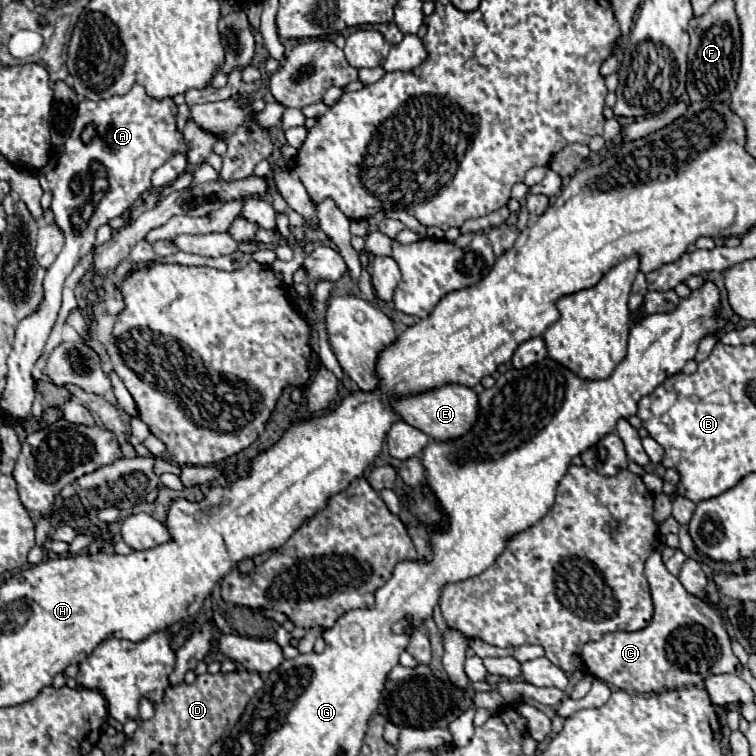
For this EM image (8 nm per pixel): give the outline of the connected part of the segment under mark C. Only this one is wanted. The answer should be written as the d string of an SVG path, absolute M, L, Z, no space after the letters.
M656 550L648 560L644 574L650 582L654 600L652 622L638 632L612 632L598 642L588 642L582 650L586 670L626 692L660 692L662 688L680 688L700 684L712 674L736 672L738 658L732 652L728 632L720 616L704 600L684 590L680 580L666 570L662 554Z

